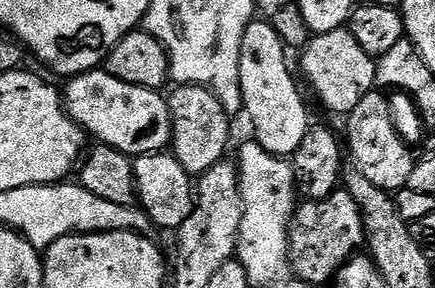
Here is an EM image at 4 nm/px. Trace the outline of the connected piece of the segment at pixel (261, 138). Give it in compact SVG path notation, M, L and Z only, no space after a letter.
M256 19L245 31L245 39L241 41L241 95L243 96L242 112L251 116L251 125L255 128L253 139L265 151L274 157L290 158L301 147L301 139L305 139L309 128L307 121L307 105L295 86L295 77L287 66L288 50L285 48L281 35L266 19Z

